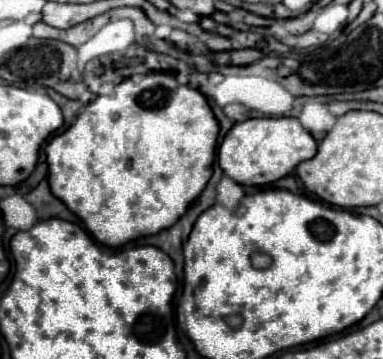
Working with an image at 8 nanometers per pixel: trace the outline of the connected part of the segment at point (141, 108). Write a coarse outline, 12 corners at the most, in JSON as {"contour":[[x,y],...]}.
{"contour":[[153,71],[47,147],[97,243],[175,225],[211,179],[207,97]]}

